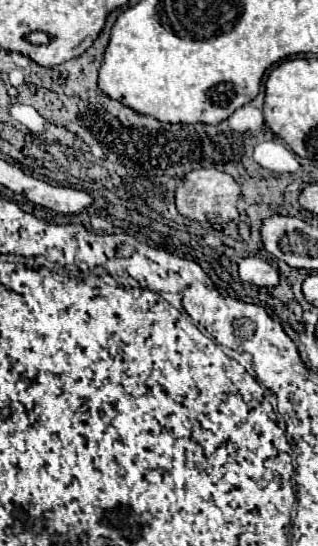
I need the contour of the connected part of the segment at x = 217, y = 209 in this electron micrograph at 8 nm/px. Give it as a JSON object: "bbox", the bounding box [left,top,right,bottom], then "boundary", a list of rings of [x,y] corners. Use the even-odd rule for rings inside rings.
{"bbox":[175,168,239,224],"boundary":[[[199,168],[189,172],[183,180],[181,186],[175,192],[175,202],[177,210],[181,216],[197,222],[211,222],[211,224],[223,224],[239,218],[237,212],[237,200],[239,200],[239,184],[225,172],[219,172],[215,168]]]}

